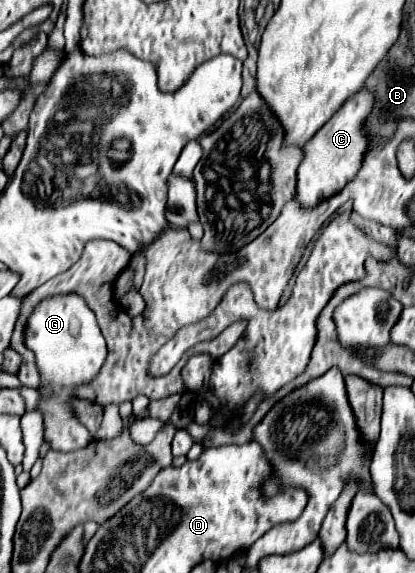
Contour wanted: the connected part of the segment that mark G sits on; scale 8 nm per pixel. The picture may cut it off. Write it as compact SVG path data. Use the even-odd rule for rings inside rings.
M64 293L64 297L46 297L34 307L28 329L24 329L24 343L34 351L36 367L40 373L40 403L38 409L44 415L44 439L56 451L76 451L92 441L88 429L74 413L72 401L76 399L76 387L94 381L100 373L108 349L104 335L96 323L96 315L76 293Z

